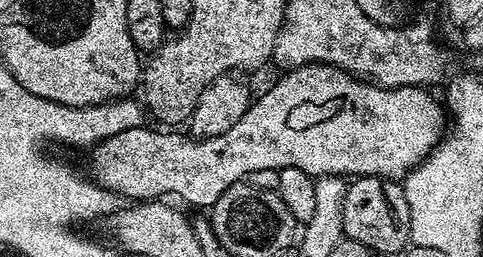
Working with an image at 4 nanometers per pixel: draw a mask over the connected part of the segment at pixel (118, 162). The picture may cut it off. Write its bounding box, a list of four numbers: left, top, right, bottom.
[90,65,446,207]

